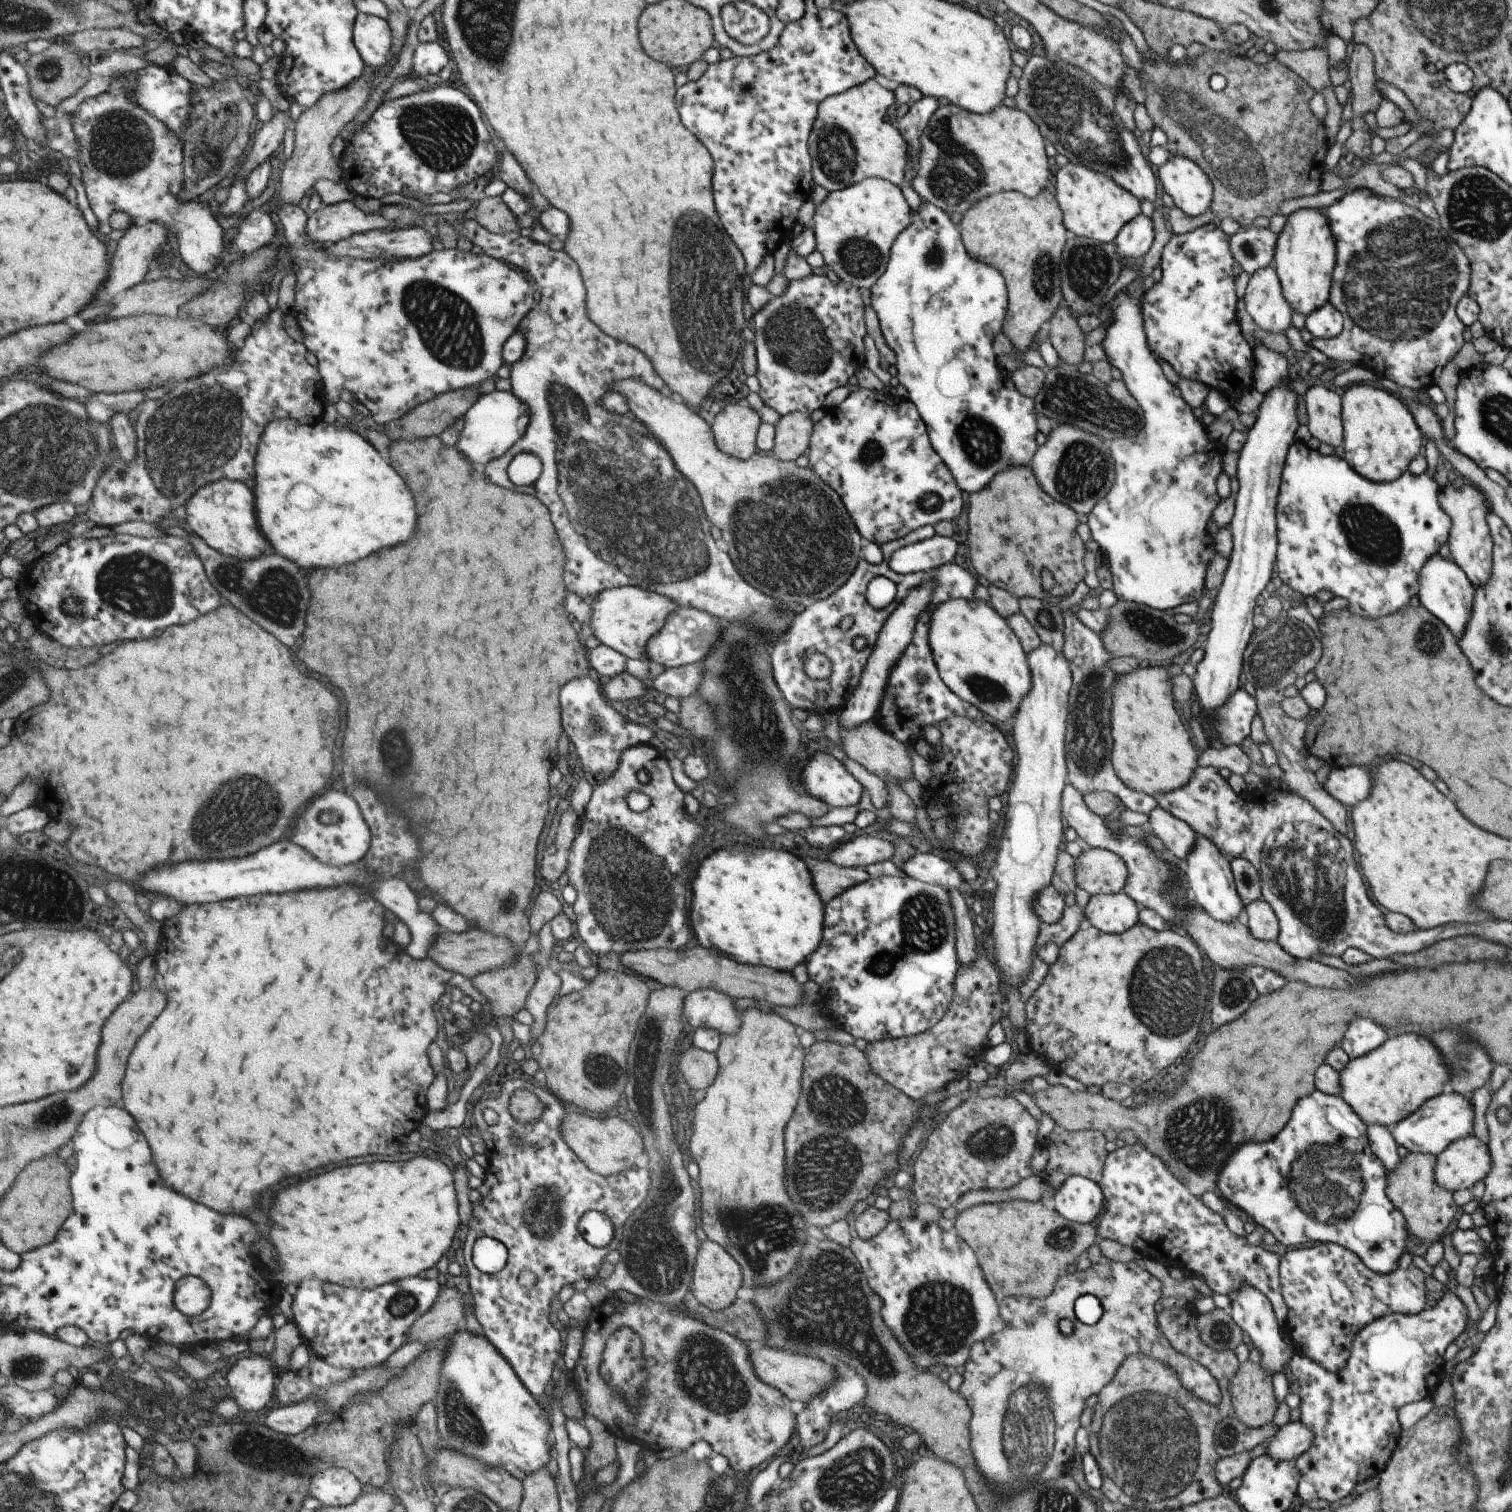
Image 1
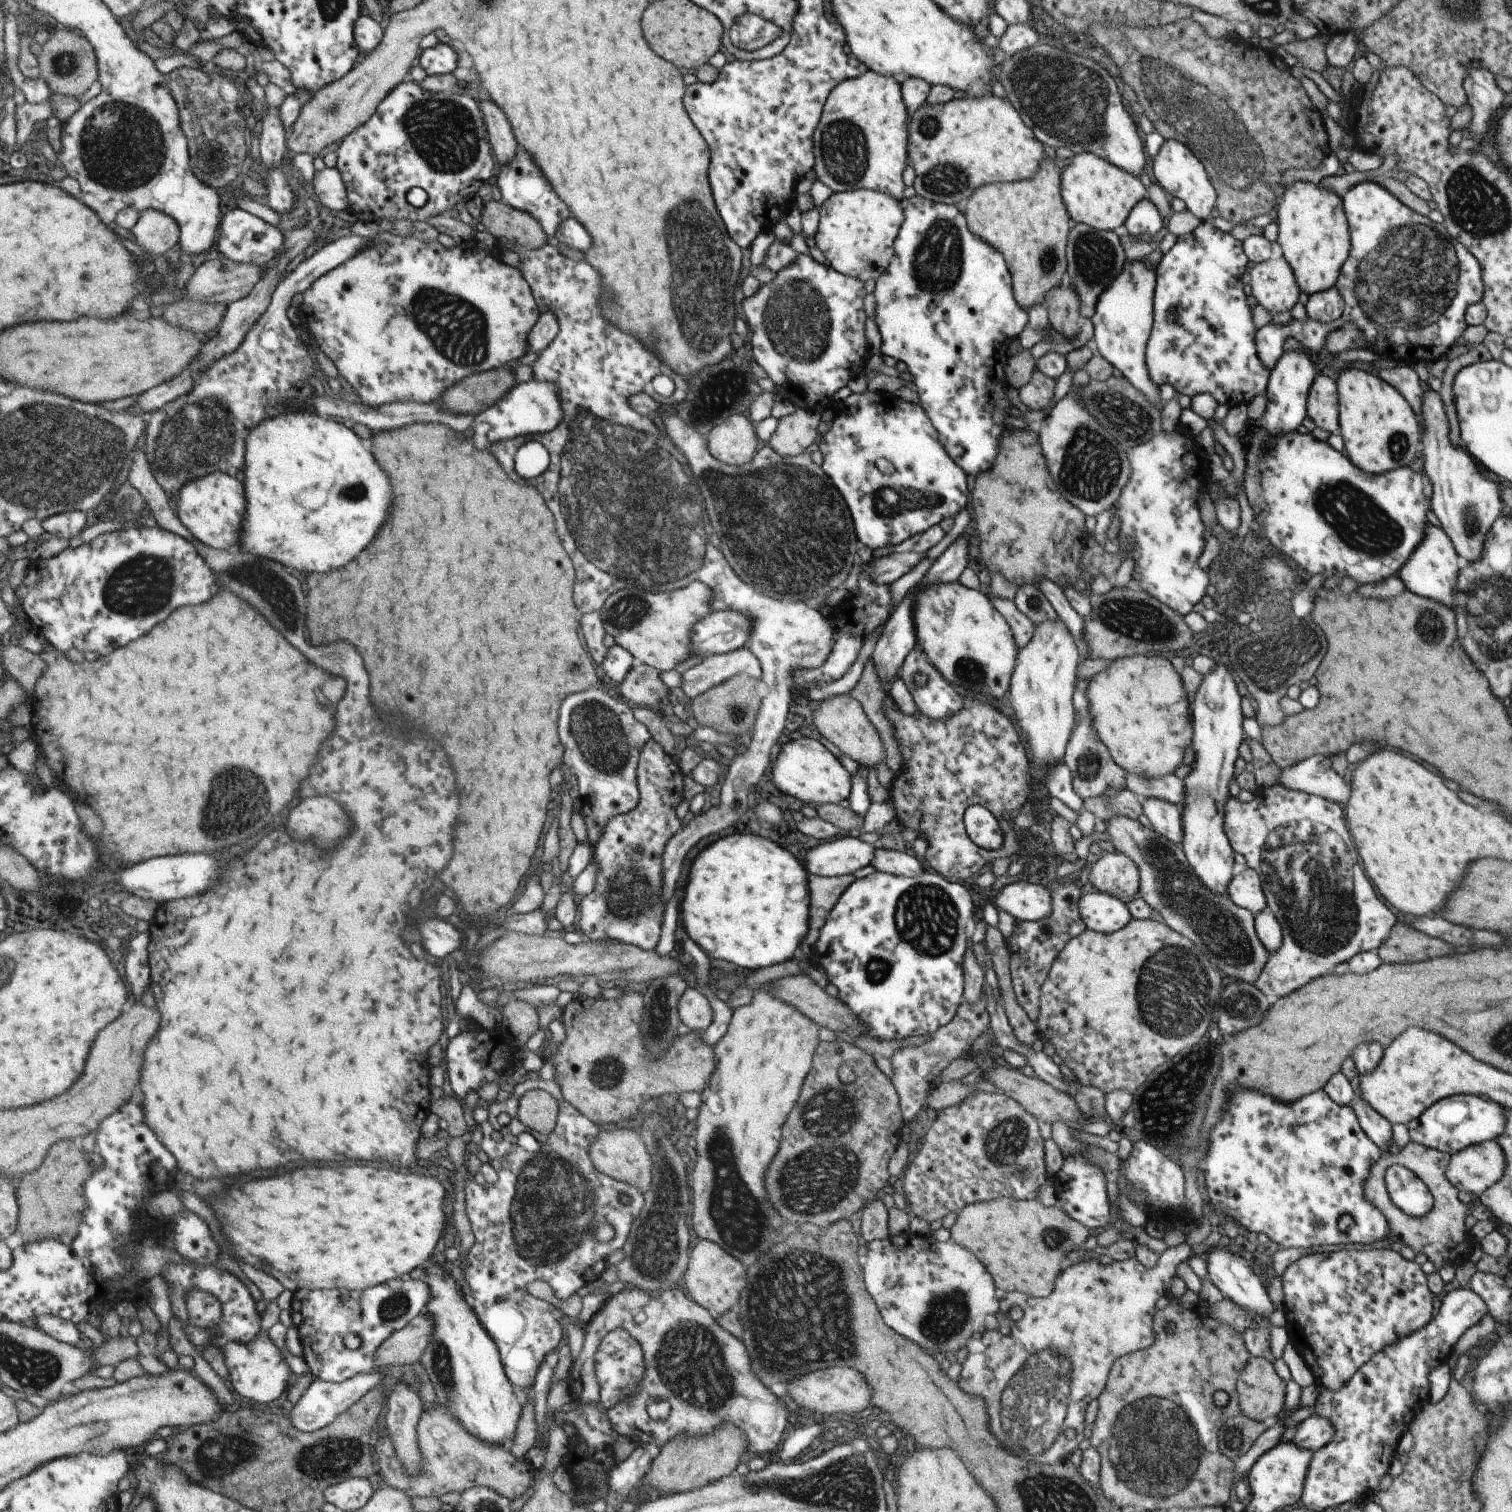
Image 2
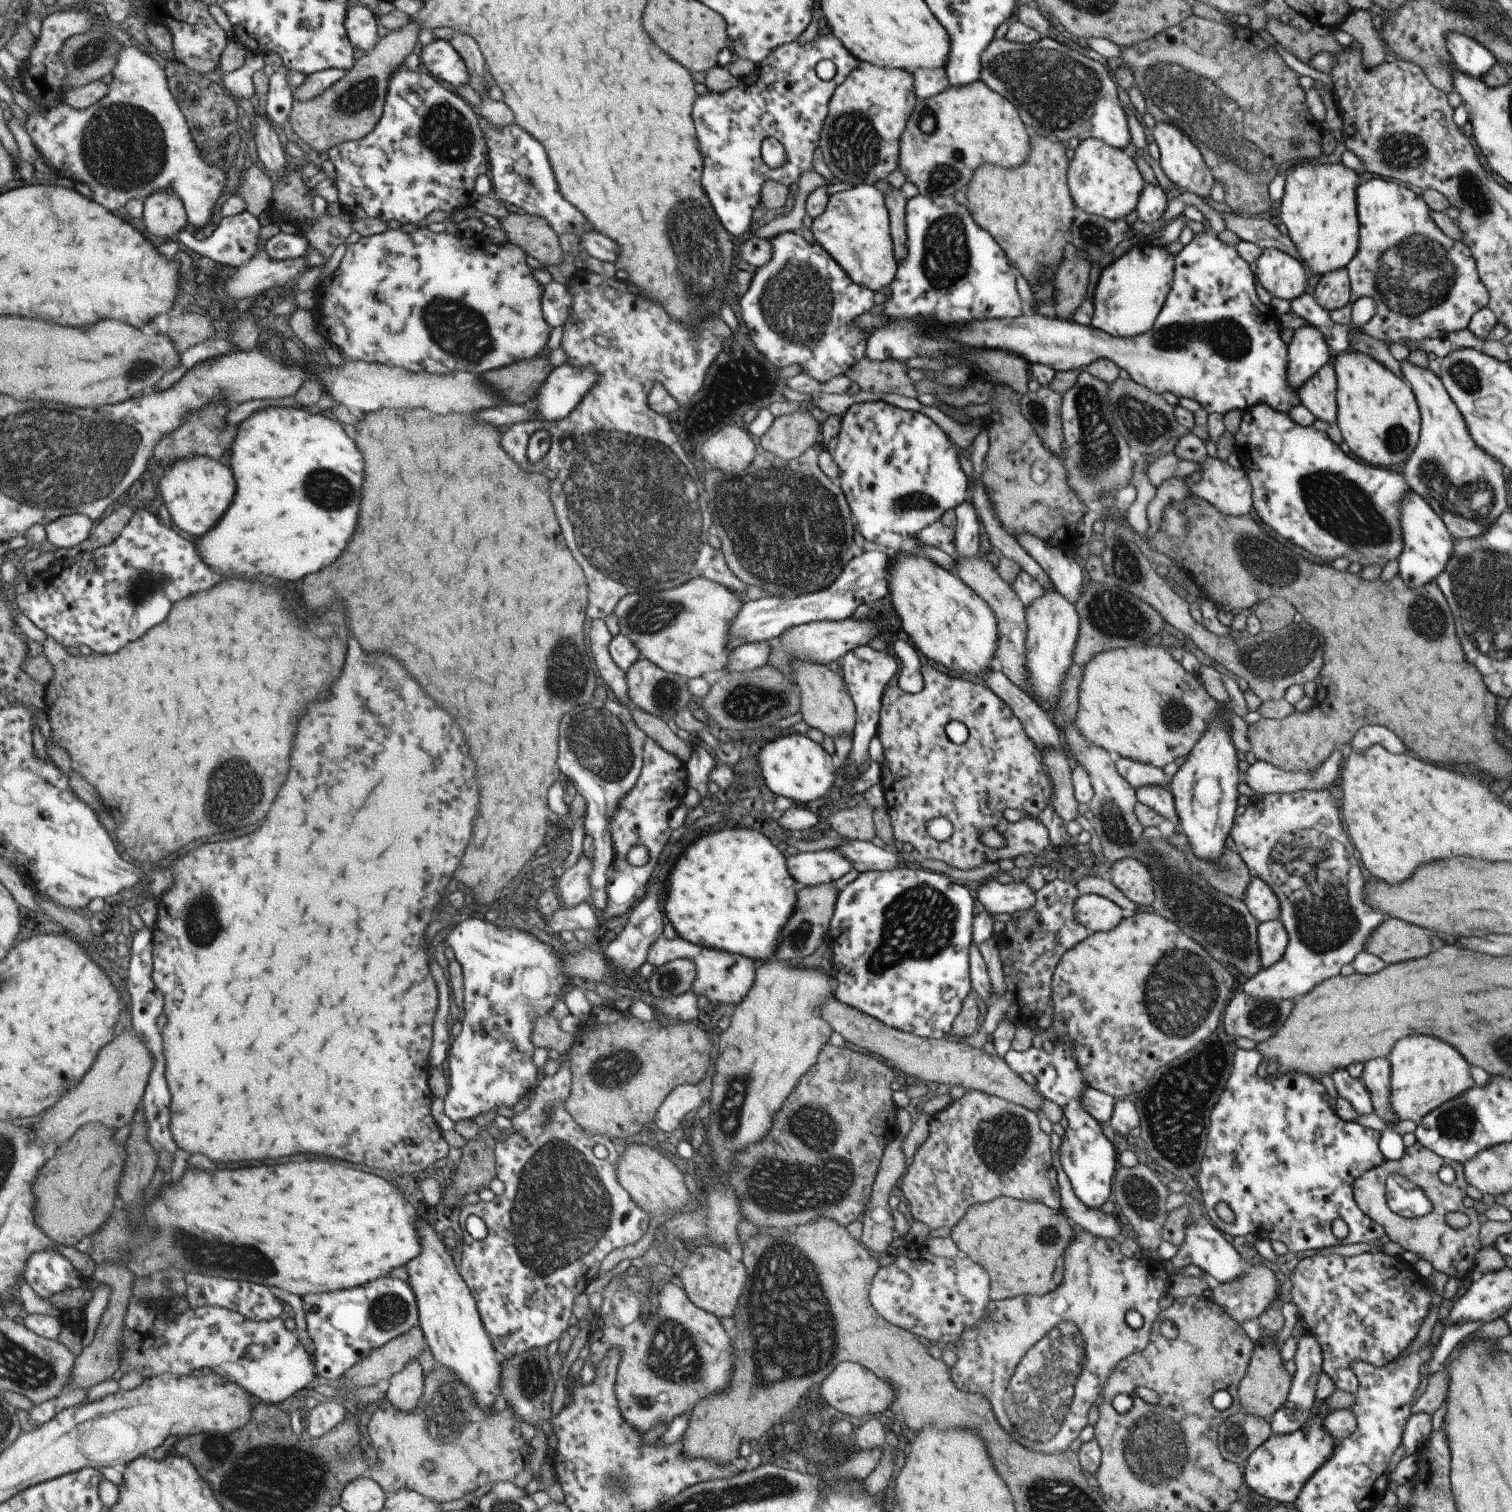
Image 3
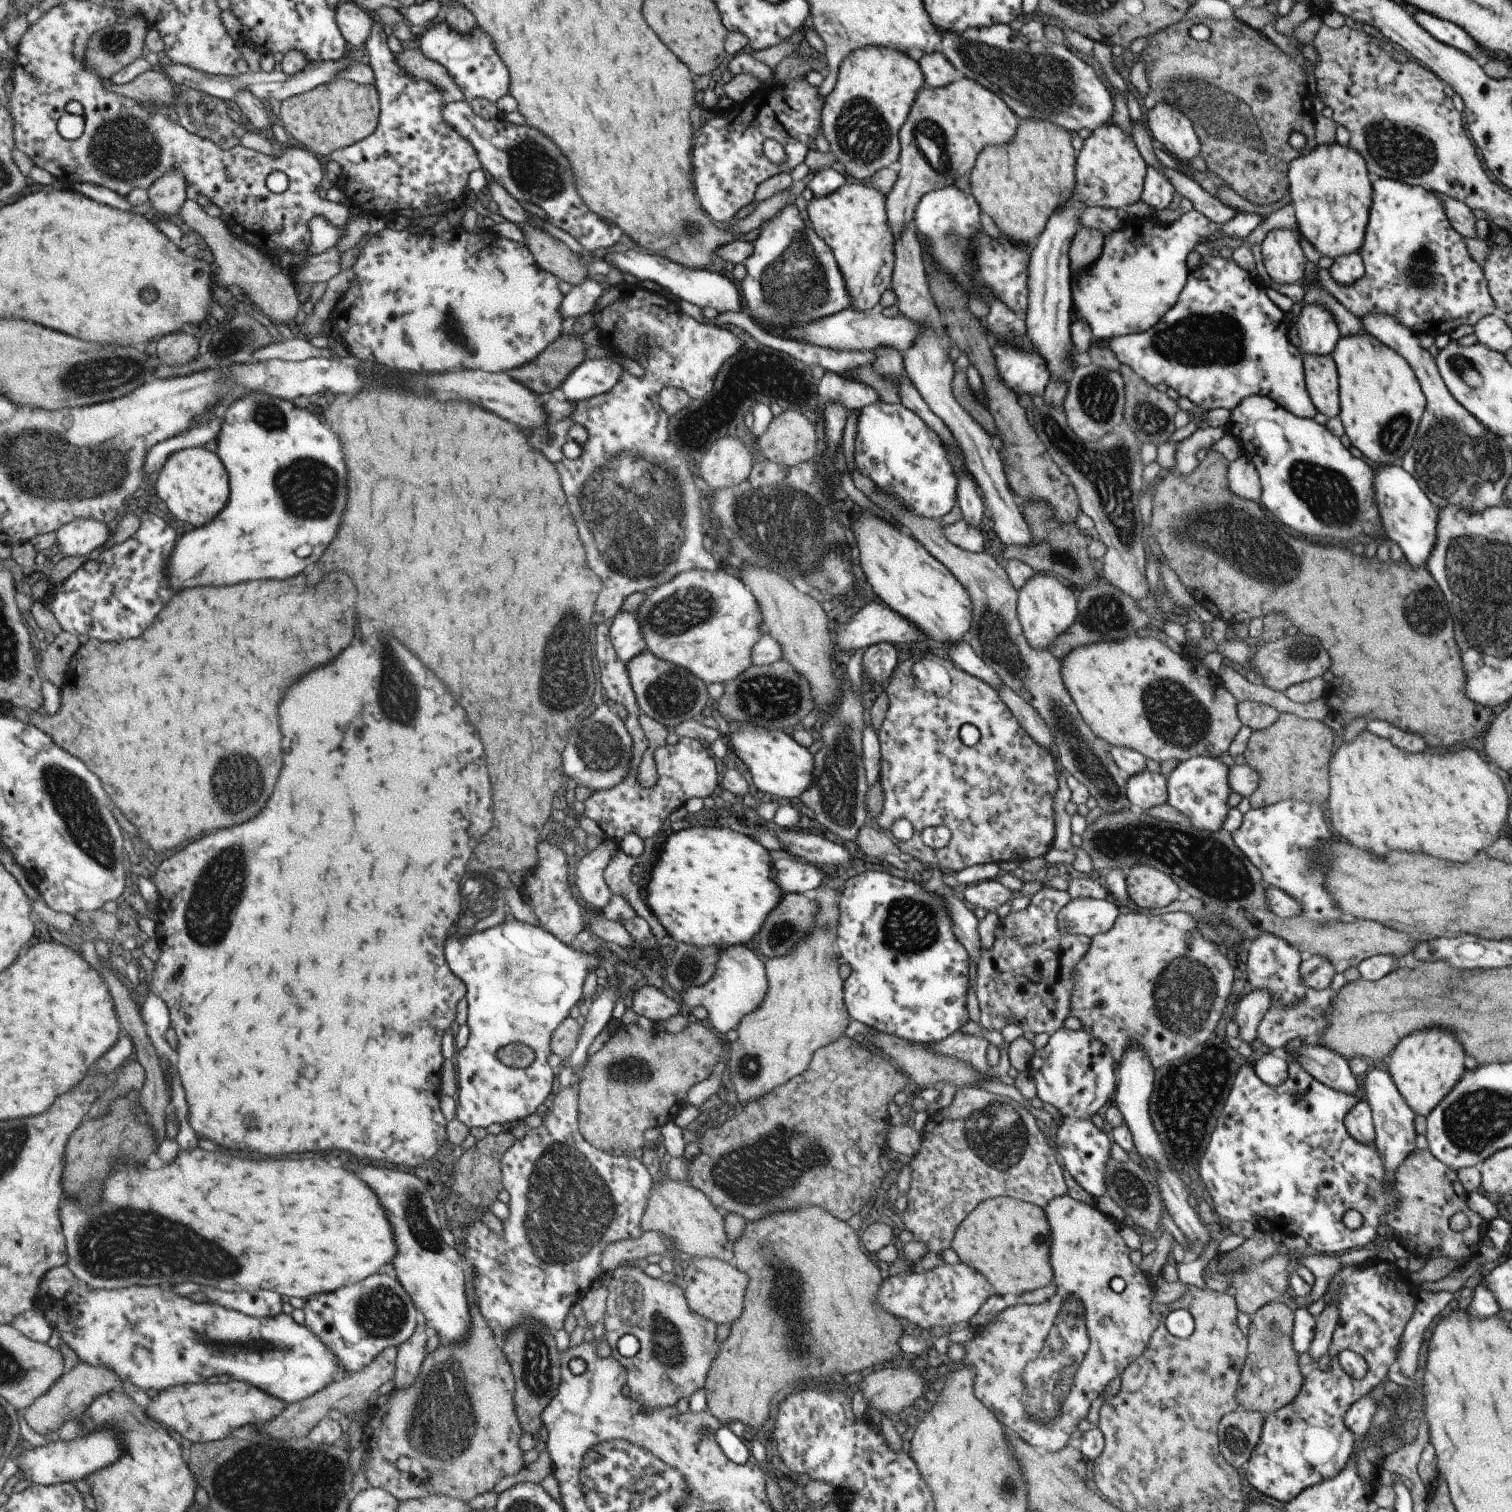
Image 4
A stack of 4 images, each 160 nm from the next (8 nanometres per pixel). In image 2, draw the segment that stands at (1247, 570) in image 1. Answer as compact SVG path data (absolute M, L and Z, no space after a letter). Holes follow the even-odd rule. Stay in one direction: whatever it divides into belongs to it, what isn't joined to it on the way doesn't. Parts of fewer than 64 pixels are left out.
M1287 350L1269 372L1267 385L1265 386L1265 410L1261 418L1256 422L1259 428L1271 438L1285 436L1287 432L1296 431L1306 415L1306 397L1313 383L1315 366L1307 354L1301 350ZM1216 662L1214 668L1201 676L1199 688L1190 701L1192 738L1190 747L1195 753L1191 771L1183 778L1185 798L1181 805L1183 838L1181 849L1195 878L1207 892L1225 894L1232 879L1234 853L1223 830L1223 804L1227 800L1229 782L1234 778L1238 748L1245 739L1242 732L1241 696L1233 681L1229 666Z

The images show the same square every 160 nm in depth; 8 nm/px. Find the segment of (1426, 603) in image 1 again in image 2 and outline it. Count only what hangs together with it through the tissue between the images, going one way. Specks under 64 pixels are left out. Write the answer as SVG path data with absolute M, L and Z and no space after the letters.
M1427 523L1426 531L1423 532L1423 540L1415 546L1411 556L1405 560L1405 564L1399 570L1398 578L1411 594L1439 602L1447 608L1453 608L1453 596L1455 596L1453 592L1457 586L1460 564L1461 561L1455 554L1451 542L1443 534L1443 530Z

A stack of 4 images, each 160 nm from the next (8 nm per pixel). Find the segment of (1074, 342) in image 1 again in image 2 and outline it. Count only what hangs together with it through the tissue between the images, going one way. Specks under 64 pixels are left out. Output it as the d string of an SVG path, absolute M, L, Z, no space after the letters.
M1065 281L1044 296L1043 306L1046 309L1049 327L1061 338L1071 341L1077 336L1081 320L1079 301L1075 290Z

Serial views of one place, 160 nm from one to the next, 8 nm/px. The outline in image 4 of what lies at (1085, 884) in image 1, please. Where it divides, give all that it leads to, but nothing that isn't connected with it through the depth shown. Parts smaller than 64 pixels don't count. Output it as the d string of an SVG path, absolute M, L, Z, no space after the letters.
M1148 866L1130 868L1125 882L1128 898L1141 908L1161 908L1183 897L1170 876Z

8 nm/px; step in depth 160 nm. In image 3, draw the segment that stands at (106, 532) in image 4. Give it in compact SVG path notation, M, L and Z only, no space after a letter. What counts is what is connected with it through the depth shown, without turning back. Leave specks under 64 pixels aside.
M75 513L58 518L46 526L48 540L56 548L81 546L93 533L94 520L85 513Z

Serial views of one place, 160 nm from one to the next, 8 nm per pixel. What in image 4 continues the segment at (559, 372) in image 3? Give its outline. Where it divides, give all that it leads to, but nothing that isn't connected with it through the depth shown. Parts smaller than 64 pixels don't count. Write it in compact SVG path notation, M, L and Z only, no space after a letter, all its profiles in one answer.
M603 342L605 356L581 361L560 384L565 400L577 404L595 395L607 392L621 376L620 358L631 358L631 353L620 350L620 342Z

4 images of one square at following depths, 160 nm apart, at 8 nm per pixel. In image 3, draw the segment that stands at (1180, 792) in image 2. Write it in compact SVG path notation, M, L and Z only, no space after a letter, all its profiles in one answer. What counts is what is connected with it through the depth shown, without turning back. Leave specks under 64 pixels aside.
M1113 757L1115 770L1122 776L1135 791L1145 785L1168 788L1169 777L1163 774L1160 768L1150 764L1137 762L1125 757Z

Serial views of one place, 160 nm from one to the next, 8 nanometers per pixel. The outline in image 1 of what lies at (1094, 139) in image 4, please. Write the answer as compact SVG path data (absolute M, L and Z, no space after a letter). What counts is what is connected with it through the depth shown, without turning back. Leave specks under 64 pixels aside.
M1066 163L1052 179L1053 195L1059 205L1068 235L1087 237L1100 243L1111 242L1122 226L1140 213L1140 200L1115 184L1105 173L1077 163Z

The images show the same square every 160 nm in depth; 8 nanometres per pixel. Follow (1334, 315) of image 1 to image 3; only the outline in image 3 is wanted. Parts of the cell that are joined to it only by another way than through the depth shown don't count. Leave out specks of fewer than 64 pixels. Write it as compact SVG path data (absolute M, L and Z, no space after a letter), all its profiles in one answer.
M1346 266L1323 273L1317 281L1314 299L1327 311L1346 307L1350 293L1350 282Z

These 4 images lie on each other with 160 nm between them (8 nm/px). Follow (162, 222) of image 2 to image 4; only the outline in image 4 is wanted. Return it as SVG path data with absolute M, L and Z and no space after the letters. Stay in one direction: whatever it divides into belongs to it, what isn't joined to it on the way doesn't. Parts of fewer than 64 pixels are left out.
M173 169L172 171L167 171L163 176L160 176L153 186L149 188L149 201L159 216L163 216L171 220L178 220L180 210L185 206L186 200L188 199L187 189L188 180L186 174L181 169Z

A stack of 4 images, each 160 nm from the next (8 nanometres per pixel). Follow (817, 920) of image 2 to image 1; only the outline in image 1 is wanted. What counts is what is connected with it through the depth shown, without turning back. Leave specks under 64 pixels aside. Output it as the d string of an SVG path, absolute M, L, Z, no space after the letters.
M825 860L817 862L809 871L812 885L823 906L847 888L861 884L869 878L861 867L838 867Z

